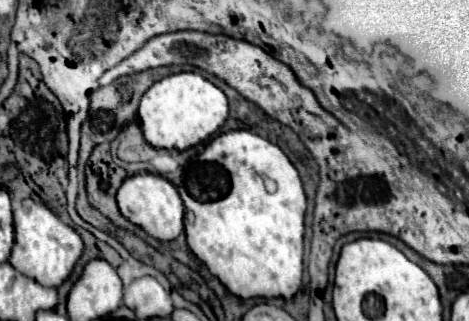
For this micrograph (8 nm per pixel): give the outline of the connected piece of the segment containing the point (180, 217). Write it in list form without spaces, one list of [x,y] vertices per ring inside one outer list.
[[[146,173],[128,177],[122,183],[116,199],[122,215],[134,225],[142,227],[148,235],[156,237],[158,241],[172,241],[184,231],[184,203],[180,199],[180,193],[168,179],[160,175]]]

